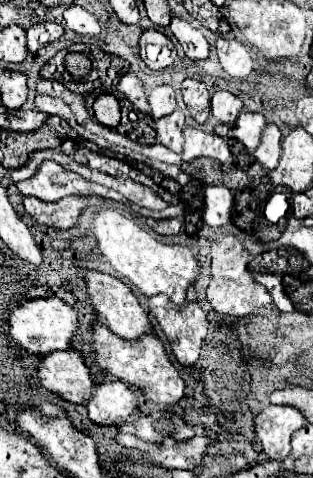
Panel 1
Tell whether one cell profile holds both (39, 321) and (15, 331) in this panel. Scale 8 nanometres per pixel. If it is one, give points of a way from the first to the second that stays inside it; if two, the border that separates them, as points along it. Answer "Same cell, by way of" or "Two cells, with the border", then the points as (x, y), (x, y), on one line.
Same cell, by way of (27, 326)

